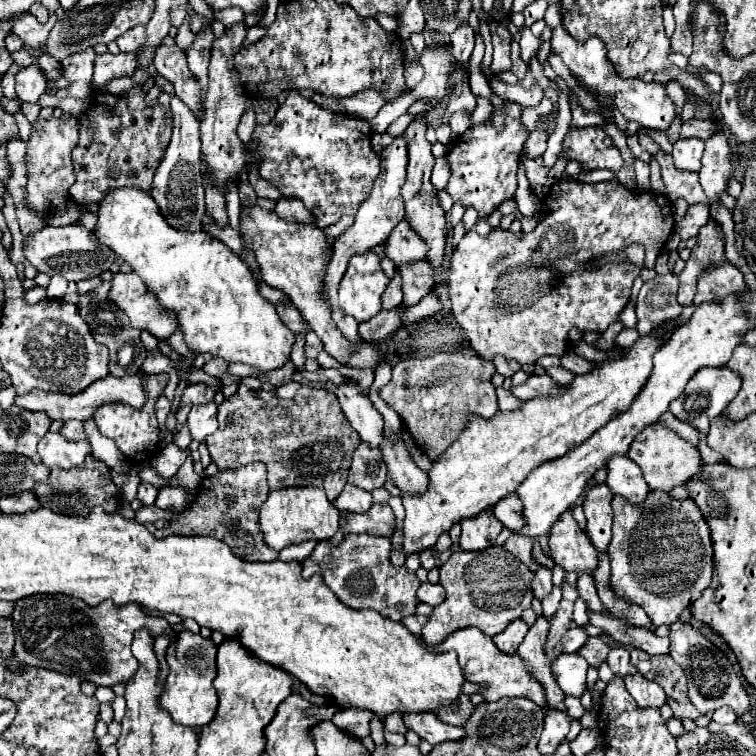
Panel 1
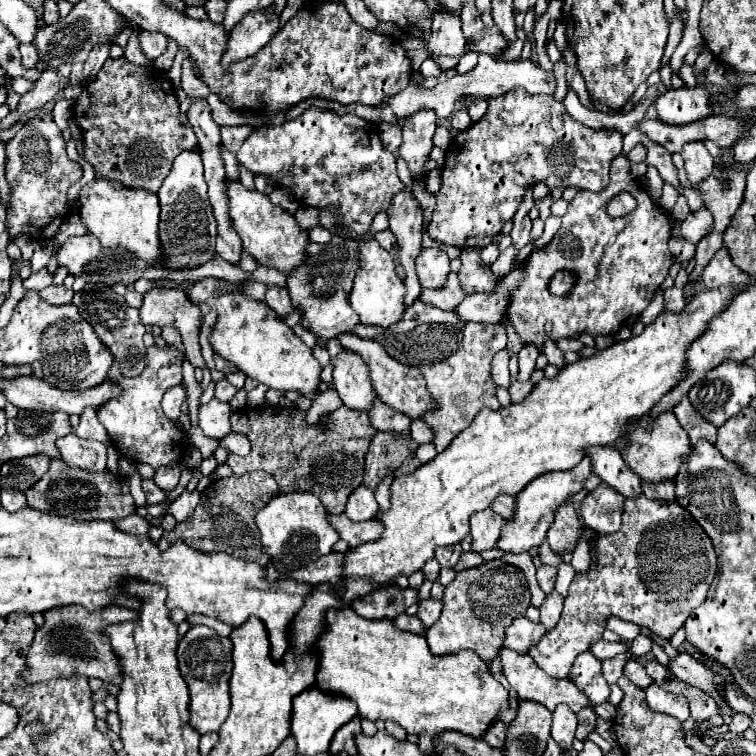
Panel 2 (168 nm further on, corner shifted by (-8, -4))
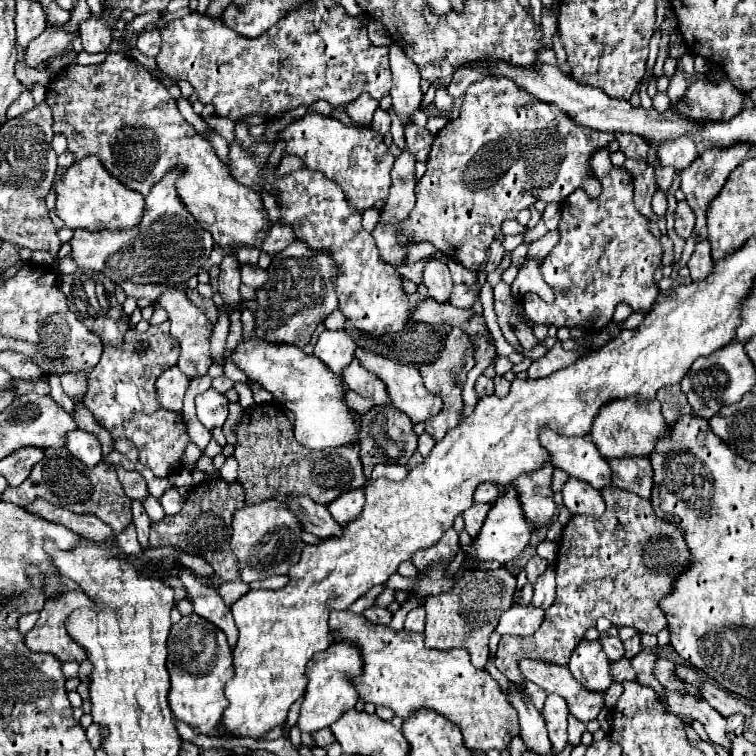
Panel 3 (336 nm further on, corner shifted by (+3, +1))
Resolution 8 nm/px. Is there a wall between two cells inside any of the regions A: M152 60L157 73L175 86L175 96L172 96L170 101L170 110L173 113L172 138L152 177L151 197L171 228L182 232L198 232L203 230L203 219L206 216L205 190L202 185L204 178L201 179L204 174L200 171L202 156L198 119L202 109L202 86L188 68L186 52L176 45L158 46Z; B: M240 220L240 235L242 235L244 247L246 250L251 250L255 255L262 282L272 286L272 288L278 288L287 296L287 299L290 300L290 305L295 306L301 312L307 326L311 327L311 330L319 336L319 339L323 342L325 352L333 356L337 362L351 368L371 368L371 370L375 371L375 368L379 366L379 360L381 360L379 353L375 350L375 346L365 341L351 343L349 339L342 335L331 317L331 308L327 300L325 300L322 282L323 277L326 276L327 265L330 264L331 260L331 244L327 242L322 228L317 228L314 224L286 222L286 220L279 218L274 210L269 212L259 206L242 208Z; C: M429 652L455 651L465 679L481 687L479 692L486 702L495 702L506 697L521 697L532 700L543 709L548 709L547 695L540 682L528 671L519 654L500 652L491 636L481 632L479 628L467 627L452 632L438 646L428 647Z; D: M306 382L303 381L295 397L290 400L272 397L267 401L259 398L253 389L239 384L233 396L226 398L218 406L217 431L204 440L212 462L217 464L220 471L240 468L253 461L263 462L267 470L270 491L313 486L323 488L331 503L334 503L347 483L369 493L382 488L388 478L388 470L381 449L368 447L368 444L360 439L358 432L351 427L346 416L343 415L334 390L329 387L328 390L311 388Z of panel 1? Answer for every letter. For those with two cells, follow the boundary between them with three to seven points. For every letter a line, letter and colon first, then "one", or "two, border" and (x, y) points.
A: two, border (175, 96), (186, 106), (197, 118)
B: one
C: one
D: two, border (362, 441), (352, 453), (346, 478), (348, 482)

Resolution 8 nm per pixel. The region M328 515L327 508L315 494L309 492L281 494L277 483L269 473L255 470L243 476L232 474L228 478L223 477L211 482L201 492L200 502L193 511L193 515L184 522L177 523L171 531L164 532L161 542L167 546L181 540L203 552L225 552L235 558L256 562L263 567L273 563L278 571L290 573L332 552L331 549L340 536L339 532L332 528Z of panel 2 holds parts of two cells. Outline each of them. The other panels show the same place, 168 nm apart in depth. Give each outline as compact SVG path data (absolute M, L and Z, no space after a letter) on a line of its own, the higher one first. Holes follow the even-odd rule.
M261 470L245 473L243 476L232 474L228 478L215 480L201 492L200 502L193 515L184 522L177 523L171 531L164 532L161 542L167 546L181 540L203 552L225 552L235 558L267 567L271 557L263 552L256 515L268 504L269 499L278 494L279 488L273 477Z
M309 492L279 493L269 499L268 504L257 512L256 523L260 532L260 543L263 546L263 552L268 553L268 556L271 557L270 563L273 563L278 571L290 573L311 564L312 561L319 559L320 556L332 552L331 549L340 539L340 536L339 532L332 528L328 515L327 508L319 501L318 496Z

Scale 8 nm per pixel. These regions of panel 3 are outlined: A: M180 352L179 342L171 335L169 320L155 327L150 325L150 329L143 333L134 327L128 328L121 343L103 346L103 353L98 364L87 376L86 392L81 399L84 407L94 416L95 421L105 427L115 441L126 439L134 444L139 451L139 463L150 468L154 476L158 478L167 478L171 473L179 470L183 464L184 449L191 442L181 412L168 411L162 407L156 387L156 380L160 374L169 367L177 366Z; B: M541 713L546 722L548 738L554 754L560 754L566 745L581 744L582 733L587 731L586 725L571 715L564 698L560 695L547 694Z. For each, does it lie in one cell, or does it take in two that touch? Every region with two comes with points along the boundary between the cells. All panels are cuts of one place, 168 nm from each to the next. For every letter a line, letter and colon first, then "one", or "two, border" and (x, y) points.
A: one
B: two, border (570, 714), (566, 725), (566, 736), (569, 743)

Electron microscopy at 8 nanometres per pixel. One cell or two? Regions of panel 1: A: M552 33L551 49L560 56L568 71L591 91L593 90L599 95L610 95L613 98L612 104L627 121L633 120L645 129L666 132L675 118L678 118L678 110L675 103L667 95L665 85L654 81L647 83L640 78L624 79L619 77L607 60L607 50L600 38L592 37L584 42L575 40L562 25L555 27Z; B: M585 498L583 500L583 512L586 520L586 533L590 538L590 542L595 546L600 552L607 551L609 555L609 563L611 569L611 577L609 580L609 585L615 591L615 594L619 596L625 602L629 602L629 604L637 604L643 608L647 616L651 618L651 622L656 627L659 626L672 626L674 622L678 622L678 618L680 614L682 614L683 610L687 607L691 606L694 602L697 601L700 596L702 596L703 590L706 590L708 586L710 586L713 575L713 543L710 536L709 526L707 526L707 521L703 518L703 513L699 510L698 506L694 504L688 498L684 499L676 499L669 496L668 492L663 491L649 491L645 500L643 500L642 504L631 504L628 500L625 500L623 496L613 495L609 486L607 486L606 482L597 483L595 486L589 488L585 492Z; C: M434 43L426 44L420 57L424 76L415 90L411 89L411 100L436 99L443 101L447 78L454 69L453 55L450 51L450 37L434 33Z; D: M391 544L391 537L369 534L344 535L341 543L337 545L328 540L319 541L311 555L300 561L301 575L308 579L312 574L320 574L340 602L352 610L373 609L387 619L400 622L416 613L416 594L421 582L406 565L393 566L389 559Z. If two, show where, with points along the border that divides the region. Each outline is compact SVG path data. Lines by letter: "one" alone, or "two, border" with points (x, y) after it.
A: one
B: two, border (614, 495), (611, 500), (613, 515), (611, 537), (605, 548), (606, 550)
C: one
D: one

